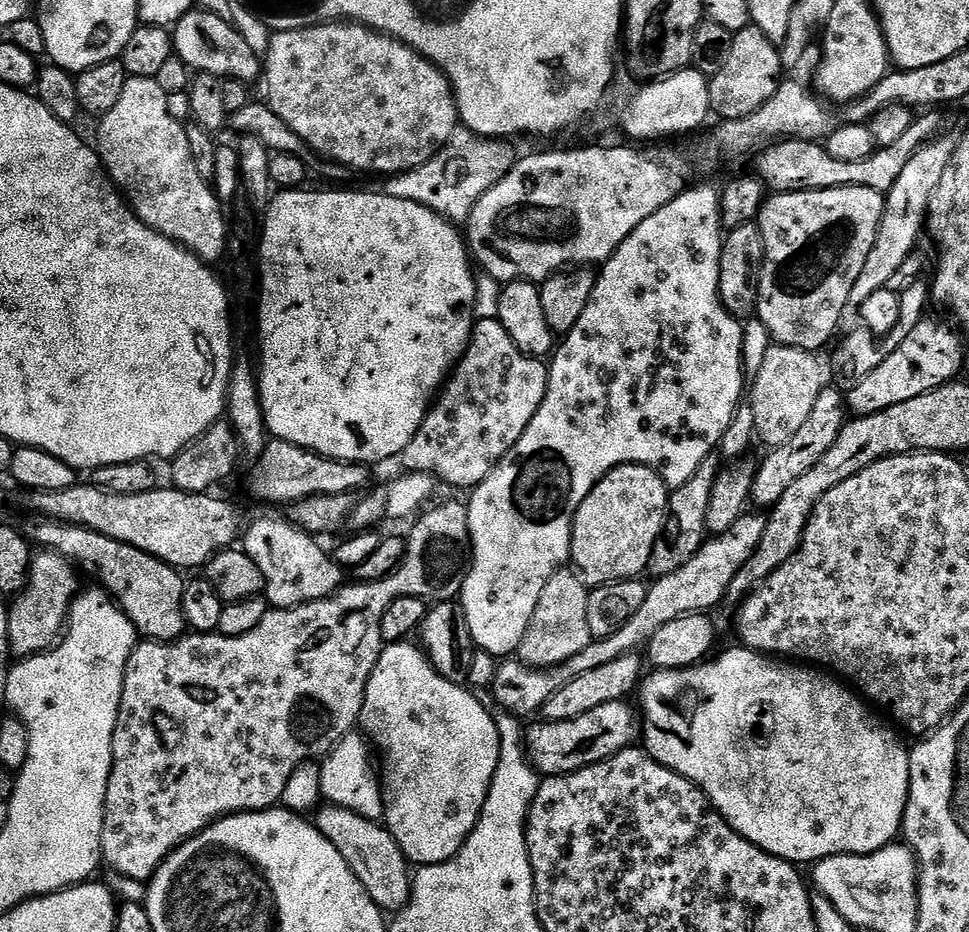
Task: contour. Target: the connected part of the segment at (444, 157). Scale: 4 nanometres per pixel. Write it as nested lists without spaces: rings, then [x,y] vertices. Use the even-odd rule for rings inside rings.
[[[458,124],[446,146],[422,167],[377,180],[368,184],[366,190],[386,197],[402,198],[403,201],[418,202],[444,219],[462,224],[467,221],[478,198],[501,181],[516,164],[518,153],[509,144],[505,139],[480,136]]]

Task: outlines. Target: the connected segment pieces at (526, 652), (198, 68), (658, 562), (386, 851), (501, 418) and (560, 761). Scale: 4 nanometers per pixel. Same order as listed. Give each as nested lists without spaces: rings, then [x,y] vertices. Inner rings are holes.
[[[567,571],[554,573],[550,582],[546,582],[546,590],[542,590],[542,598],[538,598],[538,610],[534,610],[534,618],[530,618],[530,626],[520,643],[519,659],[532,669],[556,670],[582,654],[593,639],[590,622],[586,622],[589,585],[575,571]]]
[[[193,10],[187,12],[181,20],[174,25],[174,52],[175,55],[181,56],[187,62],[193,73],[214,74],[221,78],[230,80],[242,80],[253,82],[252,80],[261,79],[262,60],[254,50],[250,50],[250,45],[246,43],[246,38],[229,21],[218,18],[213,12],[203,10]]]
[[[714,451],[708,455],[694,470],[694,478],[686,482],[680,488],[675,489],[668,498],[668,519],[670,521],[666,529],[667,542],[661,542],[654,546],[652,557],[646,569],[647,575],[652,578],[659,578],[666,574],[674,574],[674,570],[686,566],[694,554],[703,546],[704,541],[709,539],[709,532],[706,530],[706,510],[710,510],[710,494],[714,494],[714,484],[719,480],[722,471],[722,456],[719,451]]]
[[[335,806],[321,807],[315,813],[314,823],[321,834],[335,846],[338,854],[346,858],[350,870],[354,870],[358,882],[362,882],[373,902],[385,913],[403,912],[404,907],[408,905],[408,899],[412,896],[413,877],[410,872],[408,876],[410,862],[404,857],[404,851],[383,823],[367,820],[350,810]]]
[[[477,319],[473,323],[468,348],[443,385],[438,399],[429,408],[428,417],[422,422],[418,434],[410,438],[410,446],[406,446],[402,454],[405,473],[424,472],[441,485],[449,484],[452,488],[477,488],[496,469],[498,462],[514,447],[518,438],[522,438],[534,414],[538,414],[538,406],[542,406],[546,398],[549,365],[543,359],[522,354],[522,350],[514,346],[514,338],[510,338],[510,334],[506,334],[500,325],[499,319],[491,319]]]
[[[628,700],[606,702],[587,714],[578,714],[566,722],[539,722],[526,732],[526,751],[533,768],[541,777],[565,776],[591,764],[602,762],[623,748],[633,747],[638,736],[638,712]]]

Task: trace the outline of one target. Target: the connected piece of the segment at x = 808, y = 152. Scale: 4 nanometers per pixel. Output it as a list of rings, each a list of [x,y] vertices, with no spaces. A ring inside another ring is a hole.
[[[928,110],[913,119],[910,130],[885,148],[877,148],[871,156],[862,158],[862,162],[842,162],[838,158],[830,158],[827,147],[814,140],[778,140],[769,144],[763,152],[755,157],[755,171],[765,189],[777,192],[813,192],[814,190],[830,190],[831,188],[869,188],[881,194],[887,194],[890,186],[902,174],[906,162],[914,158],[914,154],[923,144],[937,139],[945,131],[944,116],[940,110]]]

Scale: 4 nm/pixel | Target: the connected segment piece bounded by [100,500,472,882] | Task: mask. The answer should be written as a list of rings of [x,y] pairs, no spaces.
[[[452,500],[449,504],[440,504],[437,508],[429,507],[415,521],[416,529],[413,530],[409,536],[406,536],[406,547],[404,549],[404,557],[399,566],[397,566],[386,578],[375,580],[369,584],[361,584],[359,582],[352,582],[352,585],[342,586],[333,595],[328,596],[324,600],[315,600],[309,604],[300,604],[296,608],[272,608],[267,614],[266,618],[262,618],[262,622],[258,622],[258,626],[254,626],[254,630],[250,630],[250,634],[242,634],[241,636],[222,636],[219,634],[185,634],[178,640],[167,641],[169,646],[180,646],[180,648],[172,648],[168,652],[172,652],[172,658],[168,658],[166,662],[166,654],[168,652],[160,652],[160,672],[158,674],[140,674],[142,670],[136,670],[129,664],[124,671],[124,689],[122,690],[122,698],[120,699],[120,713],[118,714],[118,722],[114,730],[114,738],[112,739],[112,773],[108,779],[108,789],[106,790],[106,802],[104,803],[104,821],[102,822],[102,838],[100,839],[100,850],[102,853],[102,860],[105,865],[109,864],[114,871],[120,876],[125,876],[128,880],[144,880],[143,882],[151,881],[152,877],[156,875],[156,871],[164,865],[164,860],[172,853],[178,846],[182,846],[191,836],[197,836],[203,828],[208,828],[215,820],[220,819],[221,816],[230,816],[234,812],[261,812],[267,808],[275,808],[281,803],[283,798],[283,791],[286,789],[287,782],[290,781],[291,775],[294,774],[305,761],[319,761],[321,758],[328,755],[334,750],[336,743],[349,732],[357,727],[360,711],[364,705],[364,695],[366,694],[366,686],[370,682],[370,676],[374,670],[374,666],[380,661],[380,654],[384,651],[386,645],[382,638],[382,614],[386,614],[386,606],[390,606],[390,602],[394,602],[398,598],[418,598],[425,602],[452,602],[459,597],[461,590],[464,588],[464,583],[468,577],[468,566],[470,557],[472,555],[472,539],[470,538],[470,526],[468,525],[468,510],[463,503]]]

